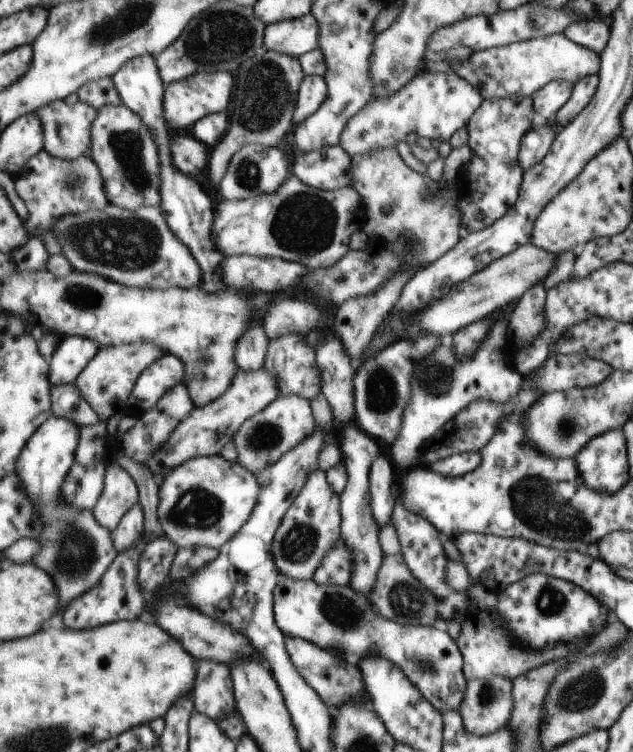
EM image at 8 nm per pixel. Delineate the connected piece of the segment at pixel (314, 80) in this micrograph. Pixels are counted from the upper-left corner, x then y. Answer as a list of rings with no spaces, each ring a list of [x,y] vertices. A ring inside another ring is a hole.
[[[307,75],[298,96],[298,110],[295,114],[295,126],[308,122],[328,102],[330,90],[324,76]]]

